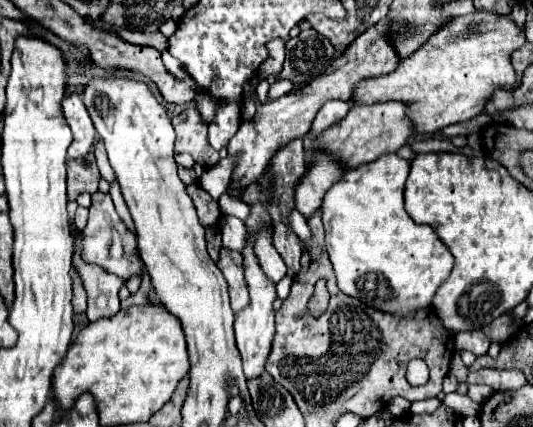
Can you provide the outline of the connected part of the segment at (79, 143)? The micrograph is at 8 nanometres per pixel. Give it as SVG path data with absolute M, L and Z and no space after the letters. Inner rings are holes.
M70 94L68 98L64 98L62 110L64 110L64 118L66 118L68 126L74 132L74 142L68 148L68 158L70 160L80 158L80 156L88 154L96 142L94 124L92 124L88 110L78 94Z

